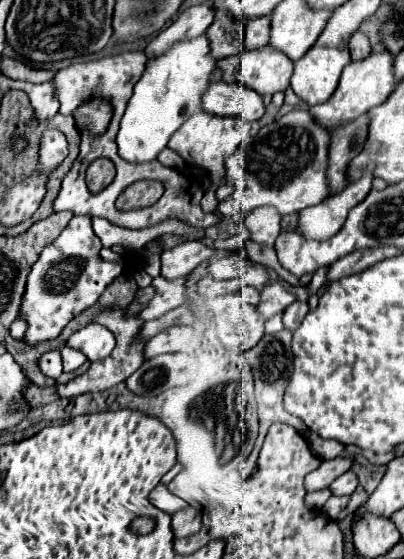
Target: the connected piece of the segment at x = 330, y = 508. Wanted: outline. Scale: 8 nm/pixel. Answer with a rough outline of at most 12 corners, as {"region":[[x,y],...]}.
{"region":[[336,497],[326,501],[322,513],[330,519],[346,507],[348,497]]}

